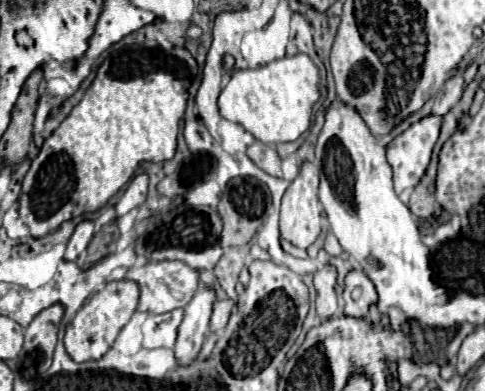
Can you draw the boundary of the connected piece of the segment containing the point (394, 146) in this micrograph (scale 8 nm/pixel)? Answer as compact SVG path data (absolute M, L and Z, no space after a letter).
M425 115L387 145L387 161L393 167L395 193L411 189L421 181L439 137L439 127L441 117Z

